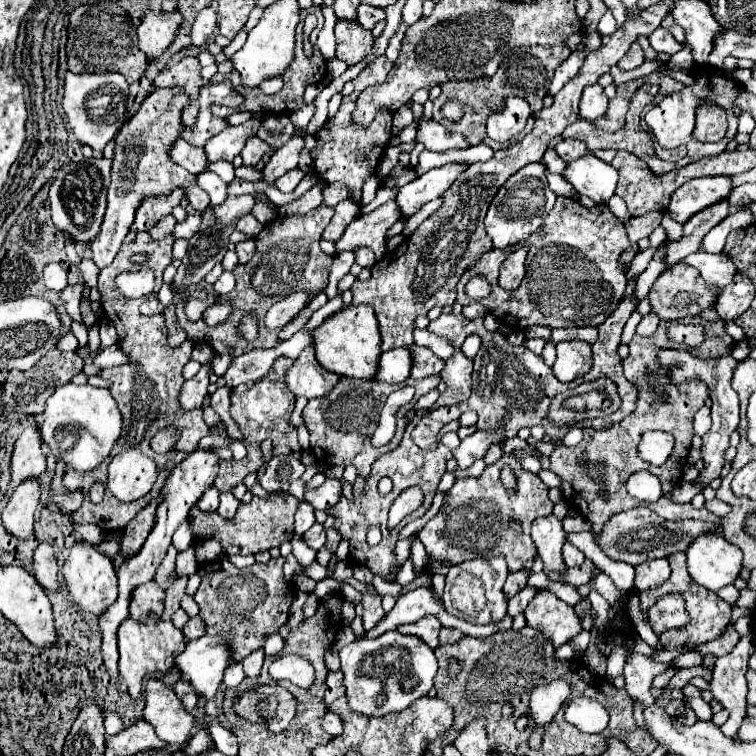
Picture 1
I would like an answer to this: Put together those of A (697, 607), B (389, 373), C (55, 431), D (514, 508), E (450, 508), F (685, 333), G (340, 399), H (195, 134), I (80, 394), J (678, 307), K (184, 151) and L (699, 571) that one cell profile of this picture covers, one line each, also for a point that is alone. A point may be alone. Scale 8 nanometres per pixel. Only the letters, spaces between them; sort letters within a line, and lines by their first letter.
A
B
C I
D E
F
G
H
J
K
L

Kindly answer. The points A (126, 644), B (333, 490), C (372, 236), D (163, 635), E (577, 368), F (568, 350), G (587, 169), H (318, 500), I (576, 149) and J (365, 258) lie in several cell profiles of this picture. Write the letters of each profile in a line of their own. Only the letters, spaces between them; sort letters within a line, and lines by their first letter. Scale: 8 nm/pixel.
A D
B H
C
E F
G
I
J

